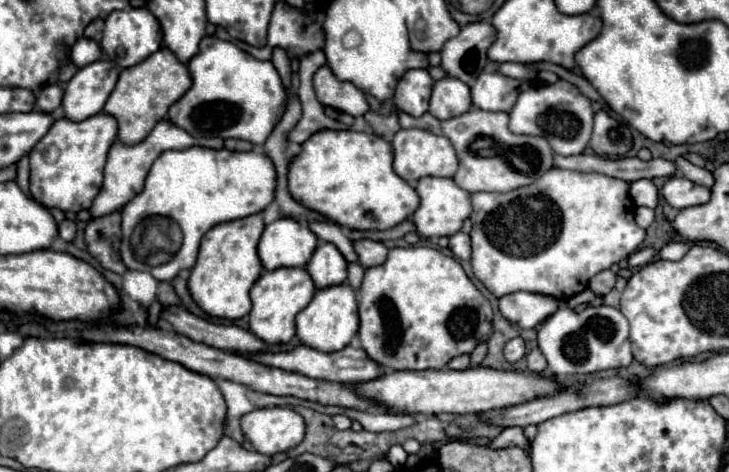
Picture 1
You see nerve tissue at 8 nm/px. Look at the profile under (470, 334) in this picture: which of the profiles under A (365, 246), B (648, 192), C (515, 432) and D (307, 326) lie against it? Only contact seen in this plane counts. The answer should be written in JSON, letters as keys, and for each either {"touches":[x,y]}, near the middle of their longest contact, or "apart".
{"A":{"touches":[379,263]},"B":"apart","C":"apart","D":{"touches":[358,313]}}

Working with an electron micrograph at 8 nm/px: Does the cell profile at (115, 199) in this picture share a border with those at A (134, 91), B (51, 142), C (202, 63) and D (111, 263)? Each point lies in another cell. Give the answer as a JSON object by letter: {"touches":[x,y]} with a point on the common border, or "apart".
{"A":{"touches":[144,137]},"B":{"touches":[102,174]},"C":{"touches":[191,134]},"D":{"touches":[107,214]}}

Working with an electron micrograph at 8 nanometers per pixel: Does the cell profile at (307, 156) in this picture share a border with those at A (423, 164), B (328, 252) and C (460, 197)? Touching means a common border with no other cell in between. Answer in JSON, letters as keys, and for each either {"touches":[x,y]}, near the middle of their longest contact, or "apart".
{"A":{"touches":[395,171]},"B":"apart","C":{"touches":[419,201]}}

